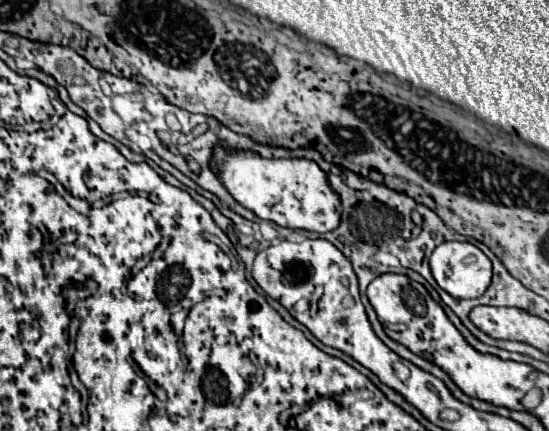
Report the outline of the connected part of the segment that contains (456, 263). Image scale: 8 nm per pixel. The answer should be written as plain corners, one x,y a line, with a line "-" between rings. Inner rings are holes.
445,241
445,243
437,245
433,255
429,257
429,263
431,263
431,273
437,281
437,285
455,299
481,297
487,291
487,287
491,285
491,275
493,275
491,261
479,247
475,247
469,241
463,241
463,243
461,241

